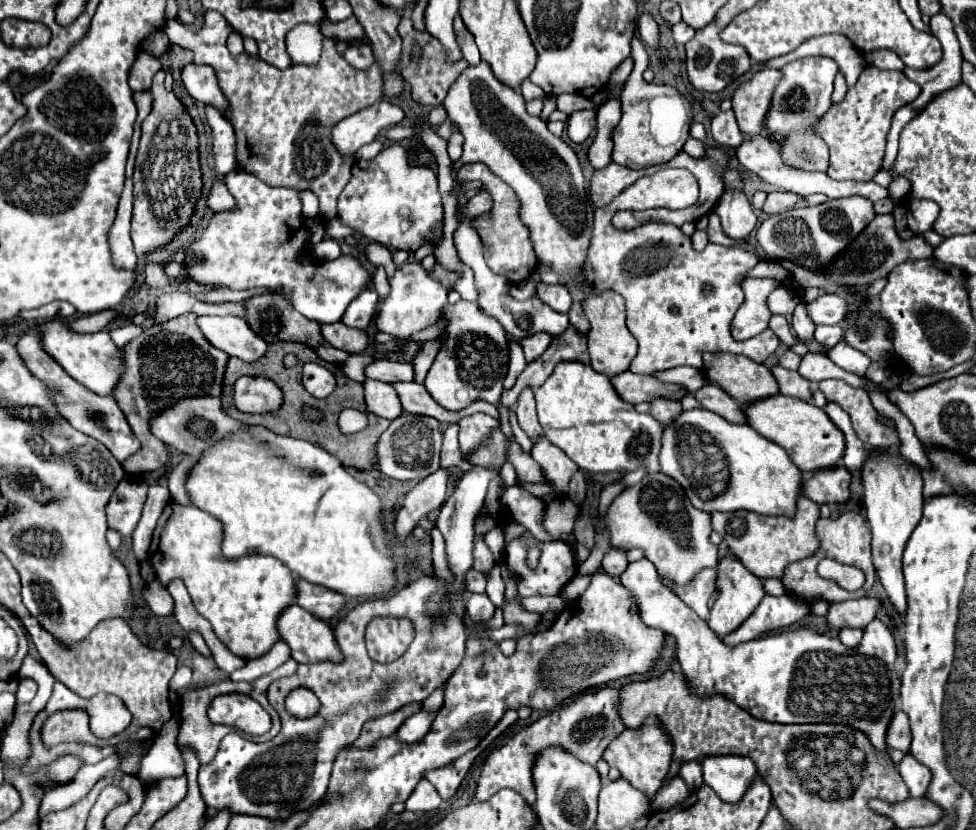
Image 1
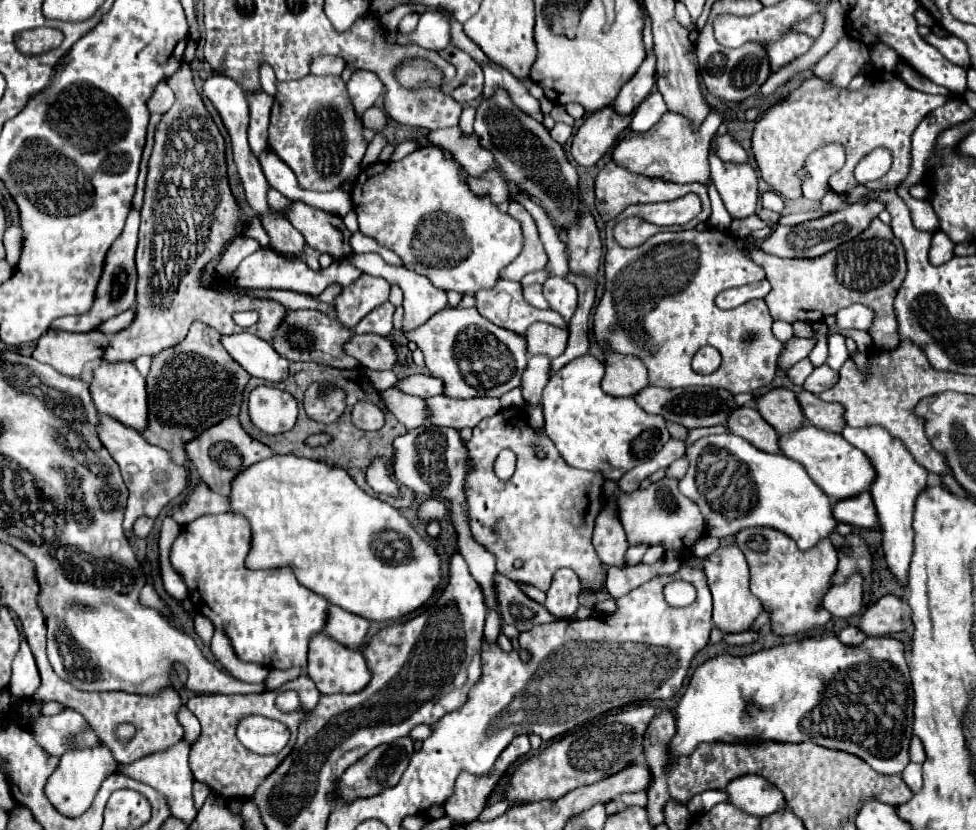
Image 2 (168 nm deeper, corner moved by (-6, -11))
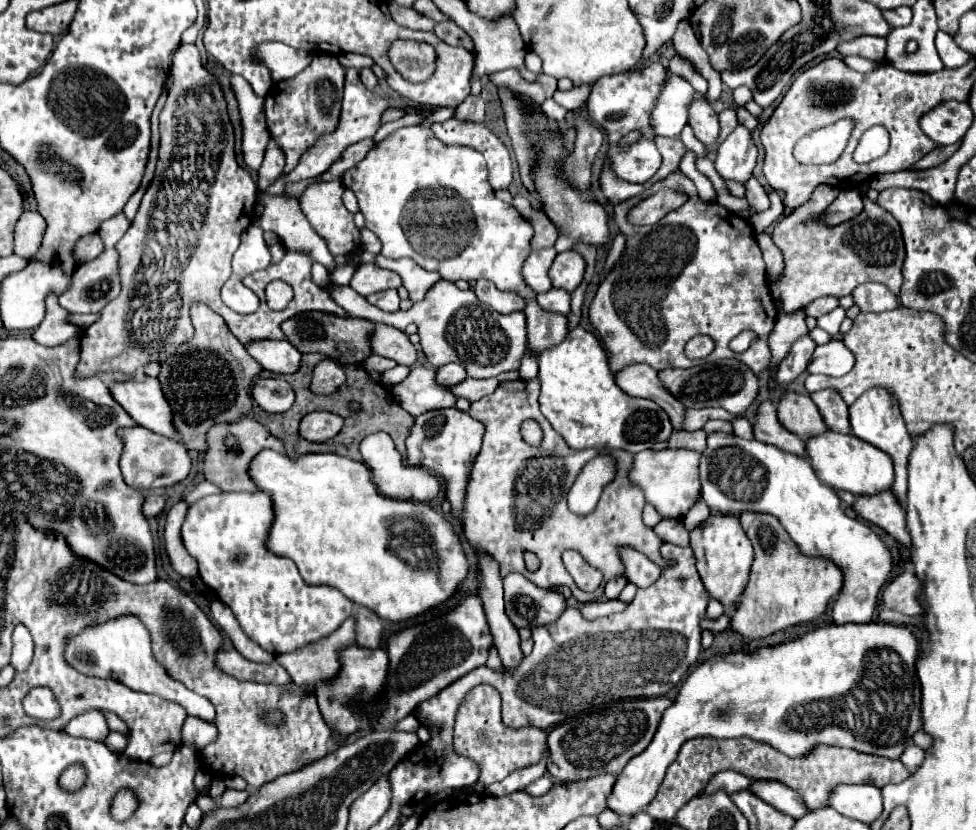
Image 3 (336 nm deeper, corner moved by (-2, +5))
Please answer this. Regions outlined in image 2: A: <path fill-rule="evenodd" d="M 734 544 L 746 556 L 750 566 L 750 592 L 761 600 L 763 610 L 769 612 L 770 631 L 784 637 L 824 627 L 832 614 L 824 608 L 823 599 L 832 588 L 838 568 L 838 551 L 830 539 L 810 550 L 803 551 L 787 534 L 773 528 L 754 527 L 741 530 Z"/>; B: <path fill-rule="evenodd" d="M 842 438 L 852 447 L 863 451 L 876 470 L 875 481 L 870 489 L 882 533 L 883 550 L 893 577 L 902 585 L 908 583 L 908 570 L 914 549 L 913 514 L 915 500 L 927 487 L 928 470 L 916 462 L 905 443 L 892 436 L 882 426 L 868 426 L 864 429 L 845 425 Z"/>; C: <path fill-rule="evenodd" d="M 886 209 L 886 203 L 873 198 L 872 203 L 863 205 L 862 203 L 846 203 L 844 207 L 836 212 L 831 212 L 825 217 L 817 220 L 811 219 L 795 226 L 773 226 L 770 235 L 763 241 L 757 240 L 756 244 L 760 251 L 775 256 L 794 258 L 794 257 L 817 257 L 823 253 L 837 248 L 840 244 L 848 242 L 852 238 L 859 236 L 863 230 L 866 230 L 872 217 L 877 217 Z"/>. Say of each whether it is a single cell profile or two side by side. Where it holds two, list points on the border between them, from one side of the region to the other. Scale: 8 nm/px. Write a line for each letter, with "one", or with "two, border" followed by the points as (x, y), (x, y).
A: one
B: one
C: one

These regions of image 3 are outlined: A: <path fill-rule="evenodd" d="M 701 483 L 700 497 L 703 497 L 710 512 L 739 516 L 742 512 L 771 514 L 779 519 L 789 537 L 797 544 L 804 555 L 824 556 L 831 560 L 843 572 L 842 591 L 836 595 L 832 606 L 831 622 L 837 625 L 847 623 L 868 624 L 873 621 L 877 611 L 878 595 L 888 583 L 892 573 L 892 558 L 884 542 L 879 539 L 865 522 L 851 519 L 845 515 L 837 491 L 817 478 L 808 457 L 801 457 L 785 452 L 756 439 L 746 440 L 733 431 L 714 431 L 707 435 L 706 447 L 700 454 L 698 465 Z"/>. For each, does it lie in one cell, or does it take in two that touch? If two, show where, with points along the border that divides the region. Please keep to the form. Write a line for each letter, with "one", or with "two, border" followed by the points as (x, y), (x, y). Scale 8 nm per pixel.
A: one

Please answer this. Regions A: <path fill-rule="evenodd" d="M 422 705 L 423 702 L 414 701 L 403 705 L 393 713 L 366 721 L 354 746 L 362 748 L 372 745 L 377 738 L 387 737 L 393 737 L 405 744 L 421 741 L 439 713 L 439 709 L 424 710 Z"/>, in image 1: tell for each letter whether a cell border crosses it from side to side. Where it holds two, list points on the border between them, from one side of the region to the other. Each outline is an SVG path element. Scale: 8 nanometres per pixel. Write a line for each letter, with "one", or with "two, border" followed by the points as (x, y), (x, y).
A: two, border (421, 707), (417, 712), (411, 714), (394, 731), (392, 736)

